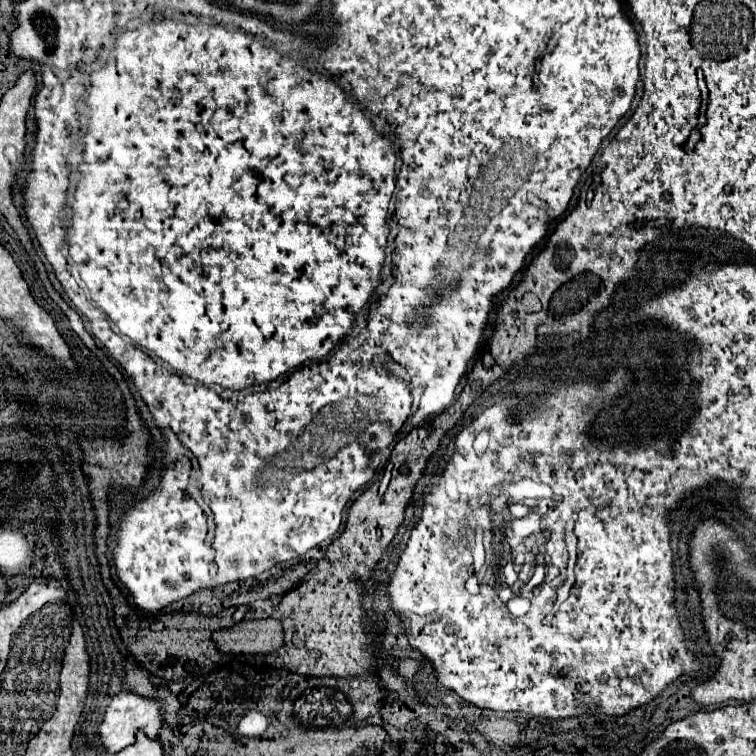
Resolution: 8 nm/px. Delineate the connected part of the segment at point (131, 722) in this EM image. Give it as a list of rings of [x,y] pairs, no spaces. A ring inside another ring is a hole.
[[[122,690],[118,692],[110,706],[106,708],[106,714],[104,714],[104,720],[102,724],[98,726],[98,734],[100,734],[100,740],[102,740],[102,746],[108,754],[116,754],[120,752],[122,748],[130,746],[136,742],[136,732],[138,730],[144,730],[144,734],[148,738],[156,738],[158,736],[158,728],[162,726],[162,716],[160,716],[160,700],[156,698],[144,698],[144,696],[138,696],[138,694],[132,694],[128,690]]]

